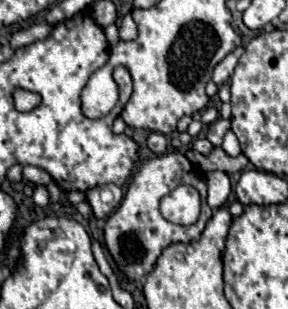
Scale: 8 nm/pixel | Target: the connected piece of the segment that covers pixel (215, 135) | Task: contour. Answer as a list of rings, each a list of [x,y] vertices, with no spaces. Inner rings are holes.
[[[218,117],[218,119],[210,125],[210,131],[208,131],[206,139],[208,139],[212,145],[222,145],[222,139],[224,139],[224,135],[226,135],[228,129],[230,129],[230,121]]]

